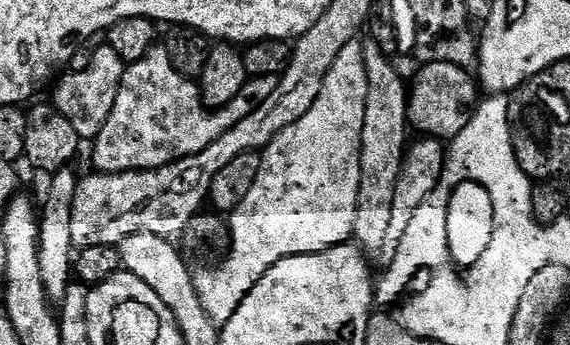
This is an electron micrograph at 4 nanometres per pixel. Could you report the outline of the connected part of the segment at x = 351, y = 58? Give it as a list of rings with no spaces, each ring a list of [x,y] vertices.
[[[361,40],[349,41],[336,55],[336,63],[328,71],[324,79],[324,87],[320,87],[320,95],[316,103],[312,103],[312,111],[304,115],[292,127],[284,127],[272,143],[261,150],[262,162],[260,175],[256,175],[256,183],[252,183],[252,191],[244,198],[244,203],[229,214],[230,251],[215,269],[202,269],[194,273],[194,286],[200,295],[200,303],[204,311],[216,318],[219,326],[226,325],[228,319],[244,303],[248,291],[260,283],[263,275],[280,259],[322,253],[333,245],[347,244],[354,235],[356,219],[356,203],[360,191],[360,155],[362,154],[362,128],[364,127],[364,103],[368,99],[368,75],[362,54],[364,45]]]

